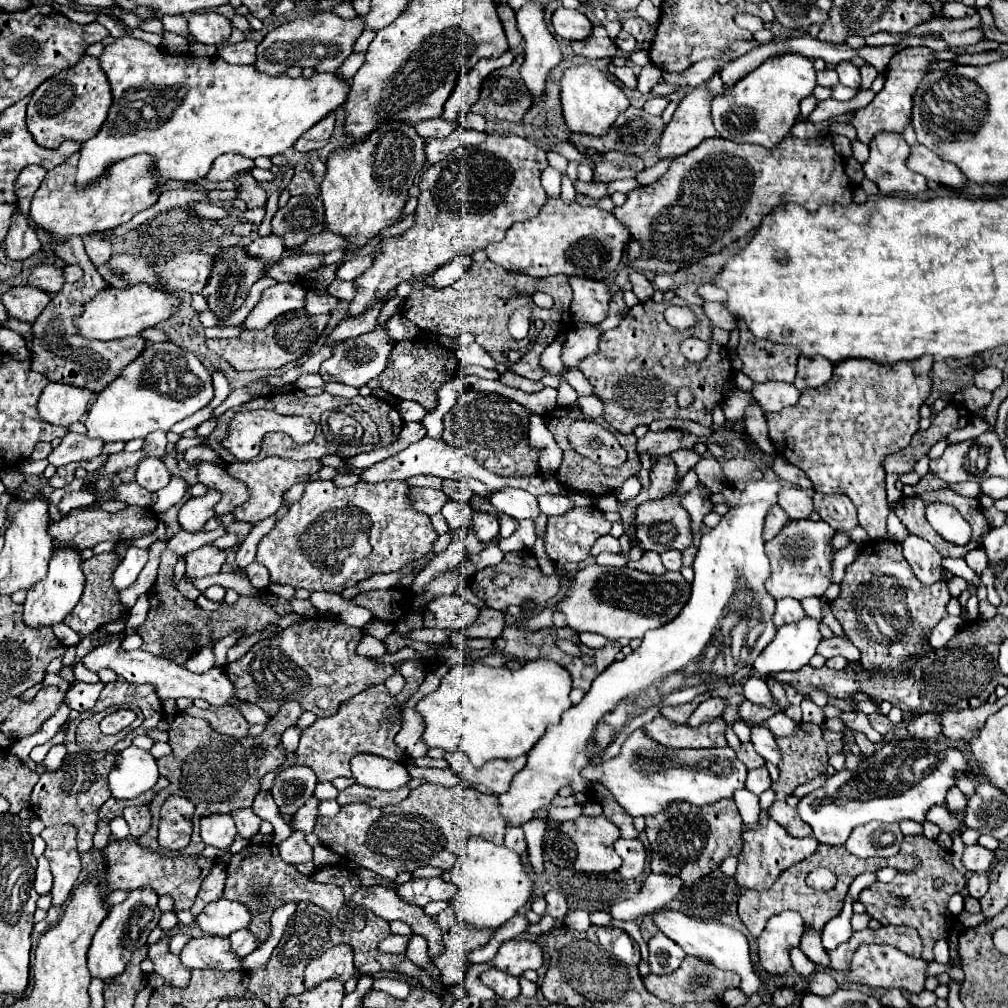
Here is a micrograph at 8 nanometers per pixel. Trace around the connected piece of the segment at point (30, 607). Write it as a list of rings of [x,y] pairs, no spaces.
[[[54,549],[52,561],[50,561],[50,571],[44,581],[40,581],[34,589],[28,591],[26,603],[24,603],[24,623],[32,629],[38,627],[52,627],[56,623],[62,623],[64,617],[76,607],[82,589],[84,589],[84,575],[80,567],[82,559],[74,549]]]

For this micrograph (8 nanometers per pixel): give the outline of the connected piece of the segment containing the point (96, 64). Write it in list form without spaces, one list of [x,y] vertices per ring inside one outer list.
[[[84,55],[72,69],[64,69],[52,75],[32,93],[26,117],[28,131],[40,147],[48,149],[56,149],[66,139],[84,143],[100,131],[110,105],[110,85],[106,81],[106,73],[100,67],[100,61],[96,57]]]

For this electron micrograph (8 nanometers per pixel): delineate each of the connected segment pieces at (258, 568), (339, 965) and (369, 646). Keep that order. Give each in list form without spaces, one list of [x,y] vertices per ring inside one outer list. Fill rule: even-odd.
[[[250,563],[246,567],[246,575],[250,579],[250,583],[256,587],[256,589],[266,589],[268,583],[270,583],[270,575],[268,575],[268,569],[260,563]]]
[[[336,945],[334,949],[326,951],[322,957],[314,959],[304,971],[304,987],[314,989],[328,979],[338,979],[346,983],[350,977],[356,977],[358,971],[354,969],[352,949],[348,945]]]
[[[364,635],[364,637],[360,639],[360,643],[358,643],[356,651],[361,656],[371,658],[380,657],[380,655],[388,653],[388,651],[386,651],[386,647],[384,647],[384,643],[382,643],[380,639],[374,639],[372,635]]]

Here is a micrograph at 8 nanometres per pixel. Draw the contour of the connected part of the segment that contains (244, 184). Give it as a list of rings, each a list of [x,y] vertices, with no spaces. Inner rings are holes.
[[[250,173],[236,175],[234,179],[236,179],[238,199],[246,201],[248,203],[248,209],[266,207],[266,193],[264,193],[264,189],[258,185],[258,181]]]

